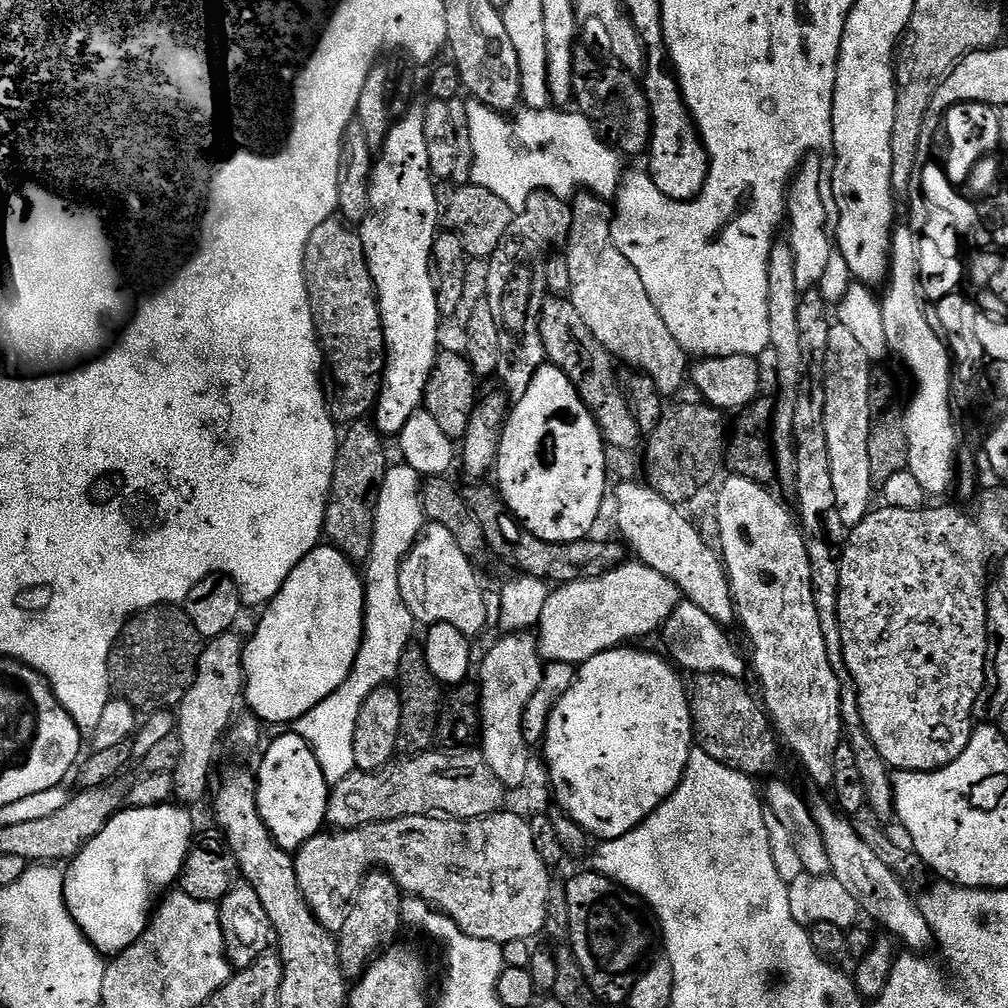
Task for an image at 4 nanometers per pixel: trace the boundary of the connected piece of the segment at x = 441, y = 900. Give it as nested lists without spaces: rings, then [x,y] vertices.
[[[509,810],[495,812],[493,816],[485,816],[482,820],[453,820],[438,816],[407,816],[397,820],[387,820],[377,824],[367,824],[361,828],[346,828],[343,830],[322,830],[310,842],[306,842],[295,853],[296,873],[302,894],[310,906],[310,910],[316,915],[316,920],[327,932],[339,934],[342,926],[346,922],[348,905],[352,903],[354,894],[362,882],[362,878],[367,872],[373,871],[374,866],[382,866],[383,871],[389,872],[394,878],[394,882],[400,888],[401,893],[414,896],[417,900],[424,900],[433,909],[439,910],[445,916],[449,916],[455,924],[462,929],[470,938],[478,938],[486,942],[494,942],[501,946],[507,944],[516,944],[519,940],[528,940],[531,936],[541,935],[544,932],[544,923],[546,922],[546,894],[550,894],[550,886],[553,881],[548,877],[550,872],[549,865],[538,858],[538,850],[534,850],[534,834],[532,825],[527,819],[523,820],[520,816],[515,816]]]

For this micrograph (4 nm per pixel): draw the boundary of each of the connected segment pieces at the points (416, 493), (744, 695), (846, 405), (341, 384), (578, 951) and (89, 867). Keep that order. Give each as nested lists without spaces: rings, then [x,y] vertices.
[[[405,464],[391,465],[387,472],[384,474],[383,484],[379,490],[379,498],[376,500],[375,506],[375,522],[372,524],[372,542],[371,552],[368,555],[368,559],[364,562],[364,569],[362,579],[364,581],[364,630],[363,638],[360,643],[360,649],[356,655],[356,661],[354,666],[350,670],[350,674],[346,678],[346,682],[342,682],[342,686],[338,686],[338,690],[334,694],[330,694],[322,702],[318,702],[318,706],[314,706],[314,710],[310,710],[300,720],[295,721],[294,731],[303,738],[308,745],[314,750],[314,754],[318,758],[318,766],[322,766],[322,774],[326,778],[326,782],[329,786],[342,782],[342,778],[346,778],[352,772],[357,771],[356,763],[354,762],[354,726],[358,726],[358,710],[362,710],[362,702],[366,702],[366,698],[370,698],[370,694],[374,694],[374,690],[391,685],[393,681],[399,677],[400,663],[402,662],[402,654],[408,649],[408,645],[413,643],[414,636],[412,636],[412,627],[414,627],[414,621],[410,610],[406,606],[406,602],[402,598],[402,590],[400,589],[400,570],[402,562],[405,556],[408,555],[409,550],[416,542],[416,537],[423,531],[423,527],[426,523],[426,517],[424,515],[424,507],[421,505],[420,489],[422,487],[422,478],[420,474],[413,470],[412,467]]]
[[[702,672],[690,684],[692,731],[699,751],[753,778],[776,768],[778,735],[761,701],[748,693],[743,679]]]
[[[839,322],[830,330],[830,346],[824,363],[824,389],[826,390],[826,442],[830,442],[830,474],[834,477],[834,495],[838,498],[838,515],[844,527],[851,530],[868,517],[874,485],[870,478],[870,374],[874,361],[870,359],[853,332]]]
[[[328,219],[310,234],[304,247],[304,281],[310,310],[314,318],[316,336],[320,339],[320,351],[326,365],[324,380],[324,401],[328,404],[328,413],[337,425],[347,426],[365,419],[364,416],[375,409],[380,398],[382,373],[386,367],[386,349],[384,347],[384,323],[380,317],[380,299],[376,296],[376,287],[368,269],[368,259],[364,253],[364,244],[360,241],[359,231],[348,228],[343,219]]]
[[[595,870],[580,872],[572,881],[564,884],[566,902],[570,906],[570,934],[567,943],[576,956],[578,966],[585,975],[590,990],[596,995],[597,1001],[605,1000],[608,1004],[623,1005],[627,1001],[634,982],[644,973],[644,969],[652,963],[654,951],[652,947],[658,944],[658,925],[651,908],[626,888],[621,888],[609,876]]]
[[[172,802],[149,808],[125,807],[112,816],[100,833],[67,865],[64,901],[84,937],[100,951],[101,956],[119,956],[130,947],[146,930],[150,909],[179,881],[184,859],[194,839],[192,816],[188,812],[191,811],[187,807]]]

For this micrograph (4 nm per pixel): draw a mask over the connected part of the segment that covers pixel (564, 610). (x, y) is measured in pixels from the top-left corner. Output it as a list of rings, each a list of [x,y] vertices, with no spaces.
[[[625,562],[619,564],[618,567],[611,568],[606,574],[602,574],[598,578],[579,580],[578,582],[570,582],[569,584],[553,587],[546,598],[546,606],[542,606],[542,618],[538,625],[538,647],[540,649],[540,658],[545,662],[566,662],[567,664],[575,664],[577,666],[582,665],[598,654],[609,652],[612,648],[619,648],[625,642],[635,641],[632,640],[635,636],[648,636],[651,632],[659,633],[664,621],[670,618],[672,611],[677,608],[681,602],[682,597],[680,591],[674,586],[674,582],[670,582],[670,578],[658,574],[658,570],[650,570],[645,564],[639,562]]]

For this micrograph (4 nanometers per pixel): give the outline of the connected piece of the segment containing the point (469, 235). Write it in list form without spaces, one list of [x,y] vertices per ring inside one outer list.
[[[450,180],[439,183],[436,187],[436,201],[443,227],[449,232],[460,234],[464,241],[464,252],[469,259],[489,259],[496,252],[505,231],[515,216],[515,209],[506,205],[502,198],[491,194],[485,187],[474,183],[452,184]]]

